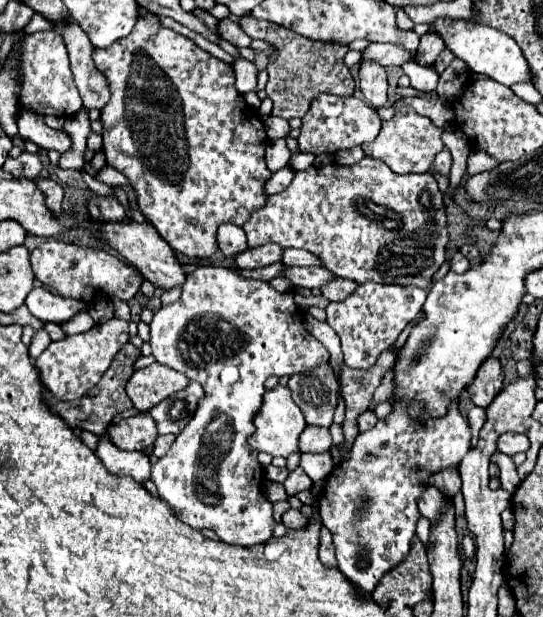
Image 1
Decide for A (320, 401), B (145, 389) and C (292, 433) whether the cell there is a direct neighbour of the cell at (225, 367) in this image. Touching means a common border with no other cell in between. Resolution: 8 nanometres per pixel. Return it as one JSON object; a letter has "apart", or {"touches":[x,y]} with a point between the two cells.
{"A":{"touches":[309,369]},"B":{"touches":[173,369]},"C":{"touches":[254,424]}}

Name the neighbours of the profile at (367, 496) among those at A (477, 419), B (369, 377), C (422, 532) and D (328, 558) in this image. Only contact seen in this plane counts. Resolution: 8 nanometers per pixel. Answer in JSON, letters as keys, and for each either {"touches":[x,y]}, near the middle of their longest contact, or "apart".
{"A":{"touches":[469,426]},"B":{"touches":[353,441]},"C":{"touches":[416,525]},"D":{"touches":[333,544]}}

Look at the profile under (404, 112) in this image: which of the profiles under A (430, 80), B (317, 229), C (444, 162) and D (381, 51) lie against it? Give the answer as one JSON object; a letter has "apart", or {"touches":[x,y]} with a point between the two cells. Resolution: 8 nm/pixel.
{"A":"apart","B":{"touches":[391,169]},"C":{"touches":[437,153]},"D":"apart"}

